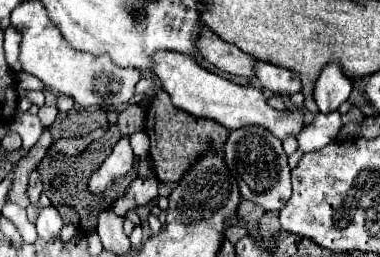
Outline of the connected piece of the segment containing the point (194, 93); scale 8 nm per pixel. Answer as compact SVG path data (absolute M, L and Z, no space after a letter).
M173 50L155 52L153 74L161 80L163 90L169 94L171 102L177 108L181 108L189 114L195 114L199 118L211 118L211 120L227 126L229 130L255 124L283 140L287 136L297 136L301 132L301 128L305 126L305 116L299 110L279 112L279 110L267 106L267 100L265 100L265 94L261 92L261 88L233 84L233 82L201 68L195 62L195 58L191 58L189 54L179 54Z

